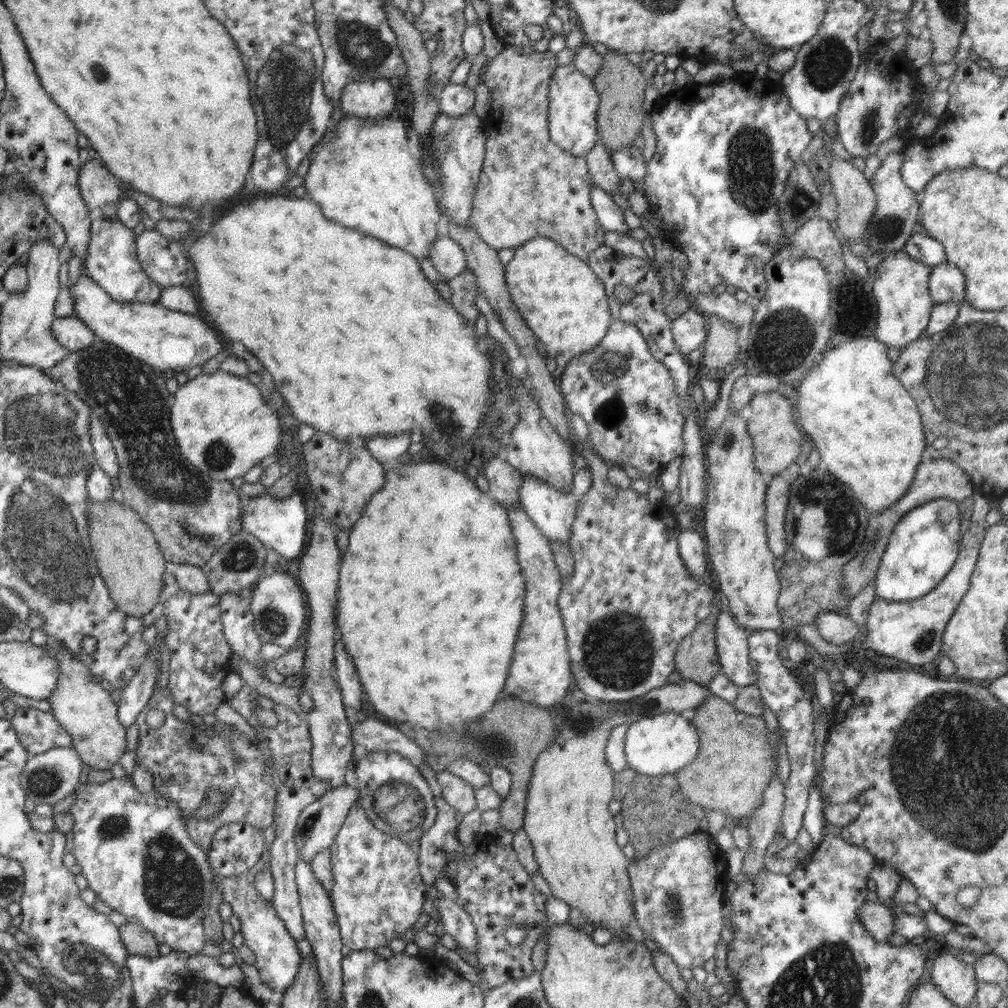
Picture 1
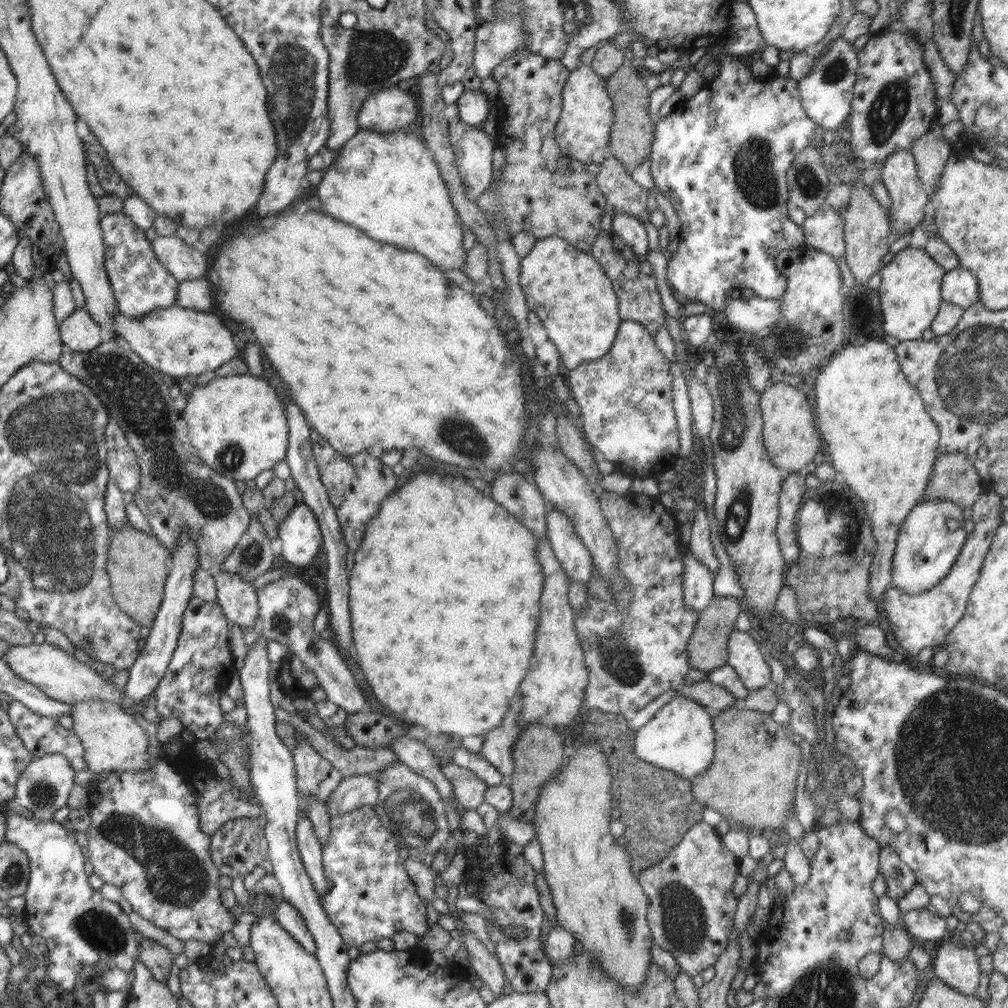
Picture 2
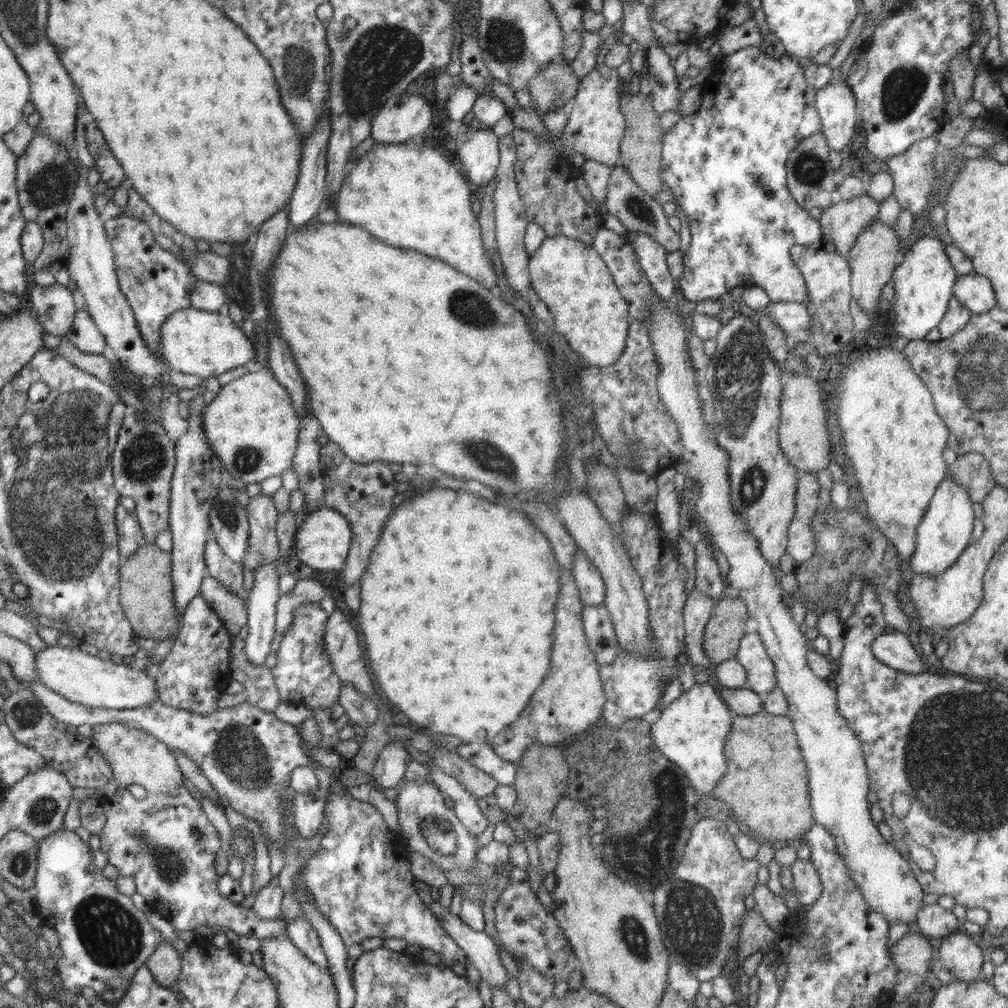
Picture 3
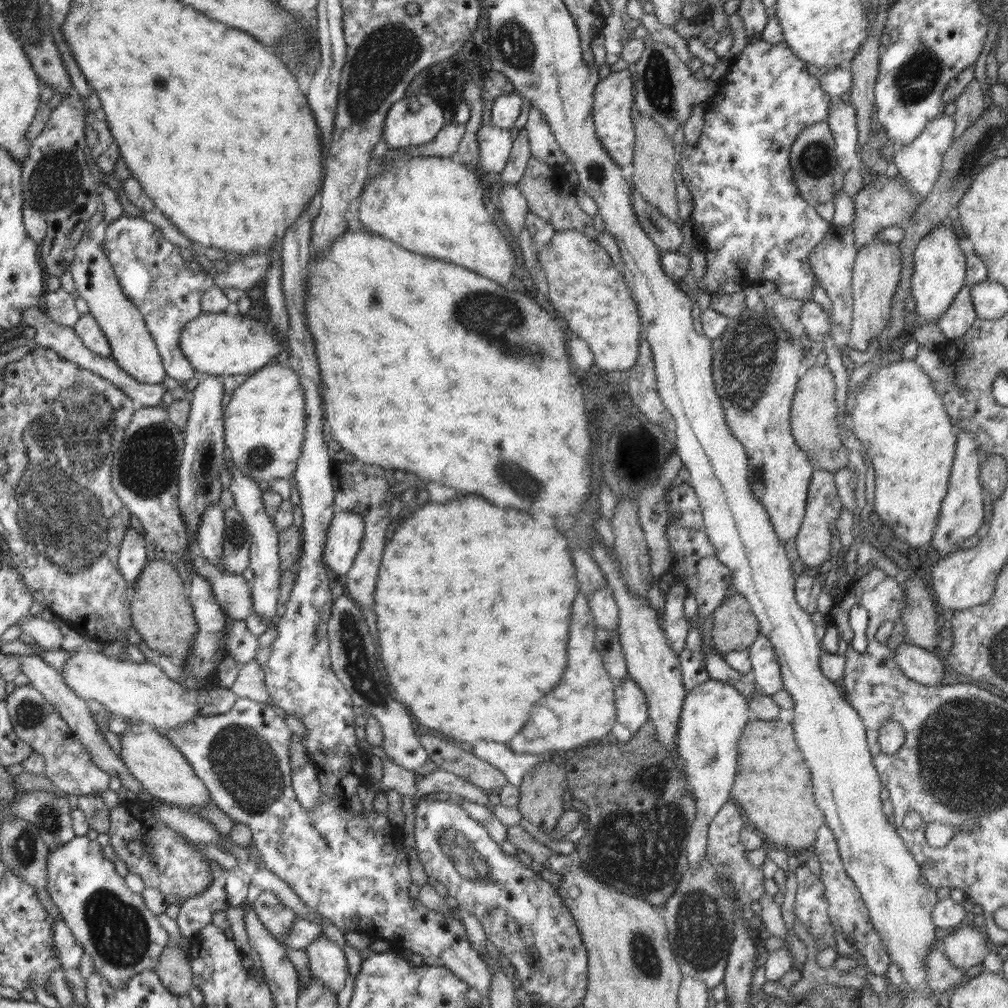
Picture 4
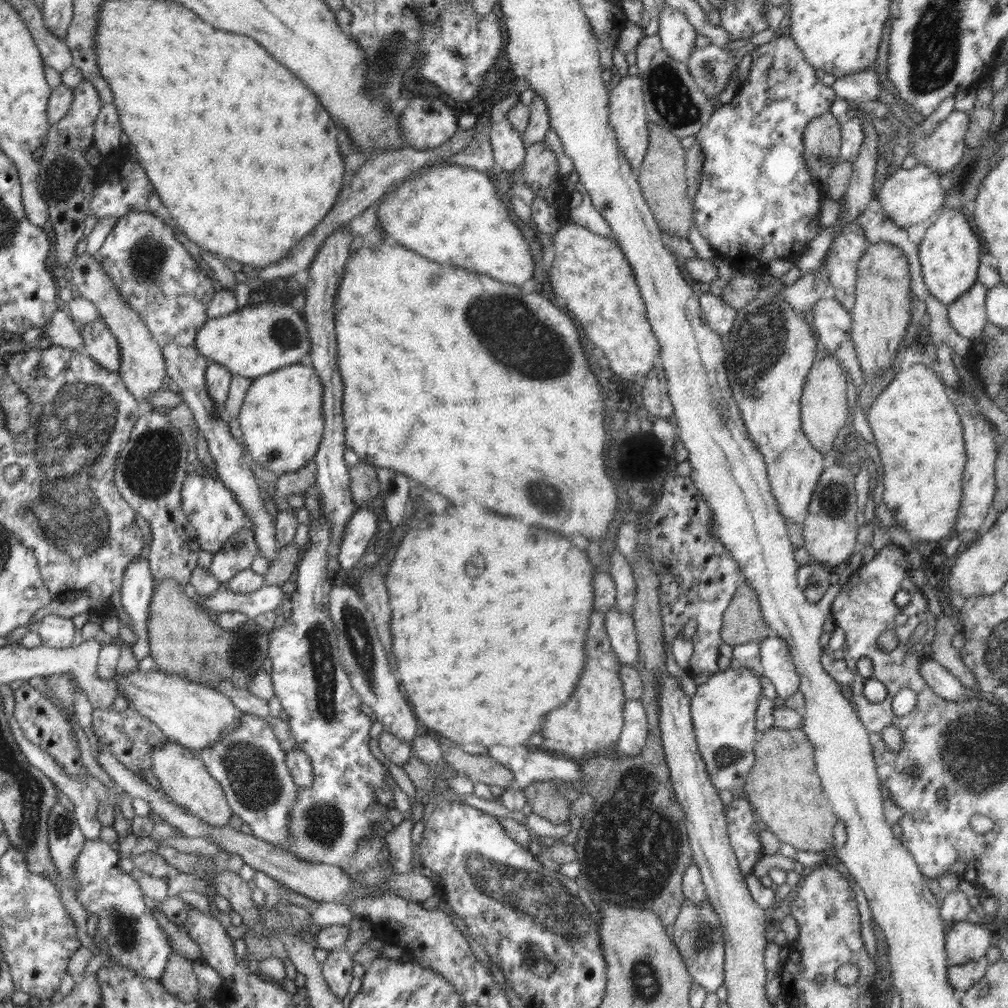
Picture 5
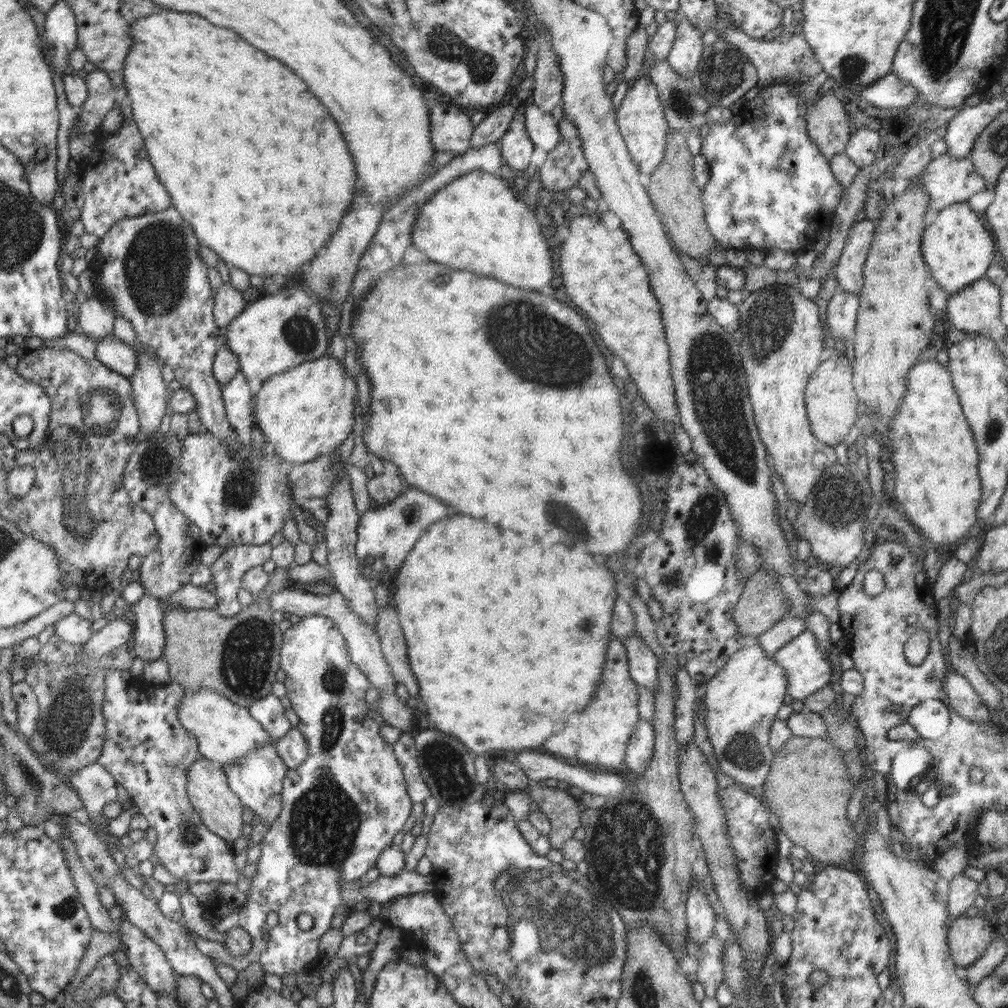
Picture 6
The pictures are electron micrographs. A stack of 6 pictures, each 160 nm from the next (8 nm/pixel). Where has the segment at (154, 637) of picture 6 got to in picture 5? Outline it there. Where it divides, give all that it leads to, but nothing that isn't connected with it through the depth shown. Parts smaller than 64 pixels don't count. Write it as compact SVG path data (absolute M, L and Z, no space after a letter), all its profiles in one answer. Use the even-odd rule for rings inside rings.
M137 556L124 571L122 596L118 598L124 612L132 619L134 633L138 636L136 643L131 646L138 660L150 655L147 620L150 599L154 595L154 582L147 559Z

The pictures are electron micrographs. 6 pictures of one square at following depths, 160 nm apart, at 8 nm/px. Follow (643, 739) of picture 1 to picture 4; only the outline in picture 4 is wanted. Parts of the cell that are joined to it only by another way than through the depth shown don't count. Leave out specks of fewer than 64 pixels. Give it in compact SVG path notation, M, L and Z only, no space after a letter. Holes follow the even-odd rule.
M709 678L706 682L696 685L684 697L680 722L677 724L677 754L685 762L685 778L692 789L692 796L695 799L696 813L695 820L690 828L690 835L687 844L688 868L694 872L700 868L702 860L706 858L708 830L710 822L724 804L727 804L731 797L734 779L736 778L736 767L738 760L737 744L746 723L750 720L748 716L749 706L747 699L741 692L738 692L731 684L720 682Z

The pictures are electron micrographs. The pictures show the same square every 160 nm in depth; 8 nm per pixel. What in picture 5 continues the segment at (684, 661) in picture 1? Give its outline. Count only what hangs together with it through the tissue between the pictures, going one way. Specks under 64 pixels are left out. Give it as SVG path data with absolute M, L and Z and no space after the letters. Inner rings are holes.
M744 582L732 595L723 612L721 639L726 644L740 645L749 642L761 642L766 637L773 637L772 630L764 620L757 593Z

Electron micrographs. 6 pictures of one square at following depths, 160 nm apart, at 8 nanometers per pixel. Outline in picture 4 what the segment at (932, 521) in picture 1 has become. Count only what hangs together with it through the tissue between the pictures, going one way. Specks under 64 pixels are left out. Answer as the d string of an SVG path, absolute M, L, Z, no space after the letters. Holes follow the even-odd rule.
M960 430L960 434L956 436L958 436L956 456L953 459L947 493L941 504L939 519L931 538L931 546L938 550L941 557L956 550L958 543L976 535L985 520L983 511L985 494L979 479L979 462L983 455L980 454L975 438L967 430Z

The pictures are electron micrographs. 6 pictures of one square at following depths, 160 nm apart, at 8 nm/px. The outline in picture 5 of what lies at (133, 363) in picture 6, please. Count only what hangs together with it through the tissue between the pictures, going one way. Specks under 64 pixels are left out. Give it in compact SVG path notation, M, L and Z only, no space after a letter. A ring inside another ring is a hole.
M102 320L79 326L84 342L84 353L100 366L112 372L119 372L121 366L120 345L110 328Z

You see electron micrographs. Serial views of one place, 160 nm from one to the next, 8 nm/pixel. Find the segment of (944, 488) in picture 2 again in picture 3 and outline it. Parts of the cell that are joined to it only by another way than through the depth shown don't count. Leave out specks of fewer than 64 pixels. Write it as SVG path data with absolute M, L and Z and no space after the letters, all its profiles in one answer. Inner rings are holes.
M979 453L958 455L954 463L947 466L947 476L963 484L974 503L981 502L997 485L987 460Z

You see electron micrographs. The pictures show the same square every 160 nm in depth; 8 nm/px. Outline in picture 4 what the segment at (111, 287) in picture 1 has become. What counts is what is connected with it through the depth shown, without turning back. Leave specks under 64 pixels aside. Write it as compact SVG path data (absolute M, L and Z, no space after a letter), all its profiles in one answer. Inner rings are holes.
M122 215L107 224L102 246L123 291L142 314L152 339L158 345L166 375L186 386L192 378L197 378L198 372L182 355L180 334L182 327L203 312L201 298L207 288L214 286L213 272L193 273L180 256L179 247L166 241L162 229L143 217Z

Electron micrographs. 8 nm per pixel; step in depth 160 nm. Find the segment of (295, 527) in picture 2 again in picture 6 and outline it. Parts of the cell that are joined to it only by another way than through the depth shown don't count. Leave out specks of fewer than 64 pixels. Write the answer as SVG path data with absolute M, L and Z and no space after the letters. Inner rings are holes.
M405 487L404 492L397 496L392 502L380 505L377 508L368 509L363 516L359 518L357 526L357 543L355 544L355 553L358 559L363 562L372 561L381 556L385 566L386 578L392 574L392 580L398 578L397 572L404 562L405 556L412 550L420 534L436 520L446 518L450 512L448 508L436 500L434 496L420 492L416 487Z

